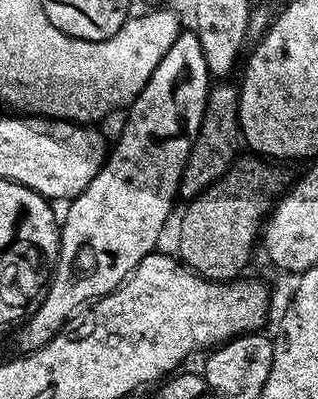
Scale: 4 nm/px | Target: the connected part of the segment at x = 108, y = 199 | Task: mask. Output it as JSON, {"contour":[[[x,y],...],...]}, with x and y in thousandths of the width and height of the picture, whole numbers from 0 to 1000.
{"contour":[[[563,78],[528,135],[503,145],[503,165],[478,175],[478,195],[465,195],[453,226],[440,226],[440,236],[403,263],[396,313],[371,341],[371,363],[343,373],[333,409],[302,446],[289,446],[264,479],[217,504],[208,551],[201,541],[189,561],[182,657],[170,664],[170,689],[132,762],[91,784],[88,799],[66,815],[60,885],[126,877],[126,867],[148,862],[248,777],[362,732],[418,687],[421,669],[500,619],[497,599],[522,571],[535,519],[560,491],[560,459],[585,421],[604,356],[629,326],[629,296],[642,296],[642,266],[667,208],[654,155],[642,145],[642,115],[629,115],[619,78],[594,78]]]}

